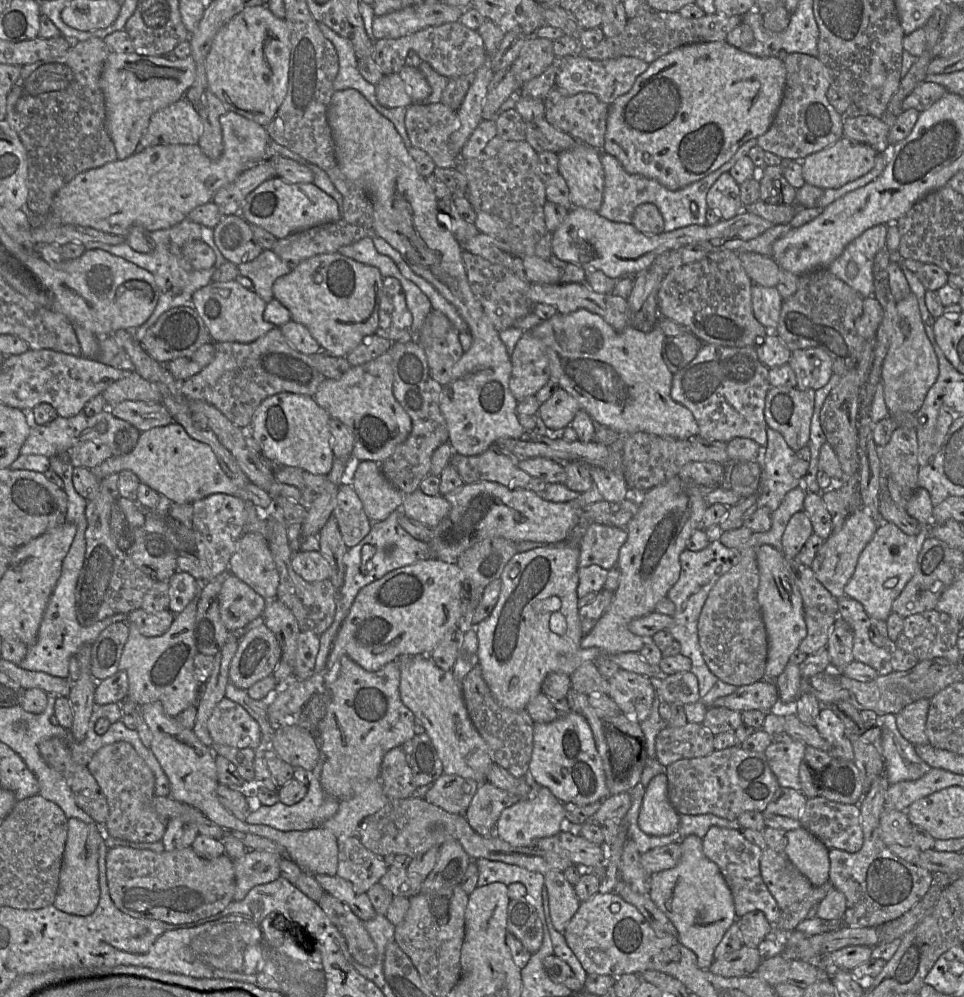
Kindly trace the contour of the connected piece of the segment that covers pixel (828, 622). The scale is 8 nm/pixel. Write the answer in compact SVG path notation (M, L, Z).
M804 608L807 635L801 641L798 650L812 655L826 648L829 633L837 618L838 614L826 613L816 608Z

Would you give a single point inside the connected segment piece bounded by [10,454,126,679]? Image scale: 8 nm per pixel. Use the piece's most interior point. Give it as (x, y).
(60, 636)

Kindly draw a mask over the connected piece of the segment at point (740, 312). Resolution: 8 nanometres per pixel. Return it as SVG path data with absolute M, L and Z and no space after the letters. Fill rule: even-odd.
M736 251L709 252L704 259L682 264L664 275L657 295L659 313L686 327L703 344L756 348L770 331L754 316L753 284Z

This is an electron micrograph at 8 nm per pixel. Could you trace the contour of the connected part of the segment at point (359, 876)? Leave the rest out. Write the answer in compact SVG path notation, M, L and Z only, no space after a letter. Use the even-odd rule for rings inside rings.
M356 836L337 838L337 876L349 881L358 893L366 893L378 884L389 867L380 857L363 846Z

